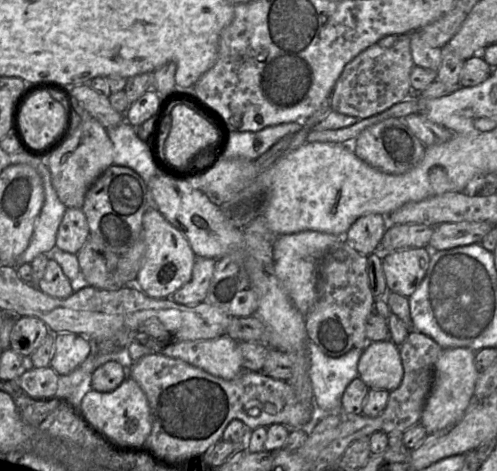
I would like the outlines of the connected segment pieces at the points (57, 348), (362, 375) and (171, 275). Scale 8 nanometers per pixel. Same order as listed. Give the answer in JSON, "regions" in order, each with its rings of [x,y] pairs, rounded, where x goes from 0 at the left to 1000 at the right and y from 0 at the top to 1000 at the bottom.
{"regions":[[[[143,705],[109,713],[109,752],[101,777],[119,798],[141,794],[187,747],[187,724]]],[[[787,722],[742,728],[720,769],[720,803],[742,826],[789,830],[811,803],[811,777],[801,735]]],[[[302,437],[288,456],[292,541],[272,605],[308,633],[340,633],[382,597],[394,541],[370,499],[314,439]]]]}

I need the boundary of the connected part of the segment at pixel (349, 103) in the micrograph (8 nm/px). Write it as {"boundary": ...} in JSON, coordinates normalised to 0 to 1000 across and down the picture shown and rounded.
{"boundary":[[[823,72],[801,74],[785,102],[744,98],[694,140],[664,204],[666,234],[722,255],[769,240],[825,202],[831,140]]]}

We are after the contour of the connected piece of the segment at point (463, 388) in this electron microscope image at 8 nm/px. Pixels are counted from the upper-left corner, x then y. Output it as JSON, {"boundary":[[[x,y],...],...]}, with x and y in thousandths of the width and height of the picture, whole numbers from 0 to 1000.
{"boundary":[[[924,737],[891,741],[875,779],[865,834],[859,843],[845,896],[861,921],[918,900],[932,883],[952,841],[964,790],[956,779],[956,747]]]}

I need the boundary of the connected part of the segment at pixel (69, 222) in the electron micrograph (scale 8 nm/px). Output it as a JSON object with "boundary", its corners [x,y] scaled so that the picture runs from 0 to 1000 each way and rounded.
{"boundary":[[[135,442],[117,484],[113,522],[129,535],[155,539],[179,499],[179,478],[167,446]]]}

